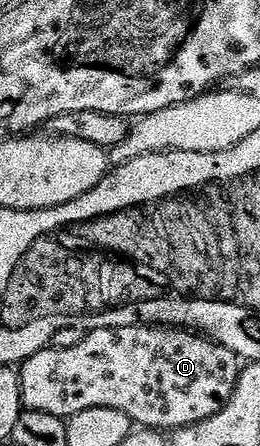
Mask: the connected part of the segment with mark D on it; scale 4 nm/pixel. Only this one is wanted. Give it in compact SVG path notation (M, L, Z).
M135 324L125 328L93 328L85 331L78 346L43 348L18 368L20 374L20 402L25 409L41 414L67 418L82 414L82 410L105 408L122 410L133 425L148 430L175 430L202 422L228 404L238 386L242 361L226 346L209 340L203 334L180 326L149 326Z

